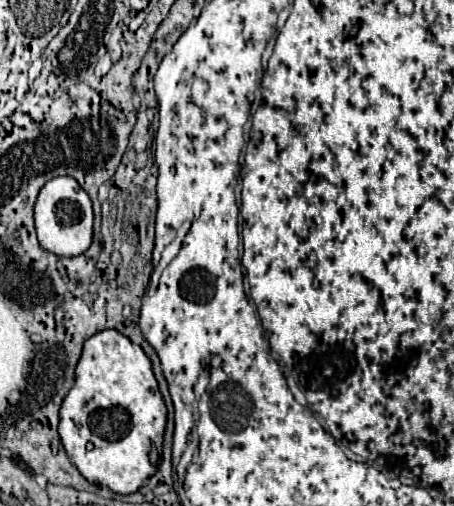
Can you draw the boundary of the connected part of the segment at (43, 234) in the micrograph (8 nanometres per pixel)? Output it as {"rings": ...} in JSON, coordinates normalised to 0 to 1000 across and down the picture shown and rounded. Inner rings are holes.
{"rings":[[[132,348],[101,360],[75,407],[79,462],[88,486],[123,506],[176,506],[203,482],[203,399],[159,348]]]}

